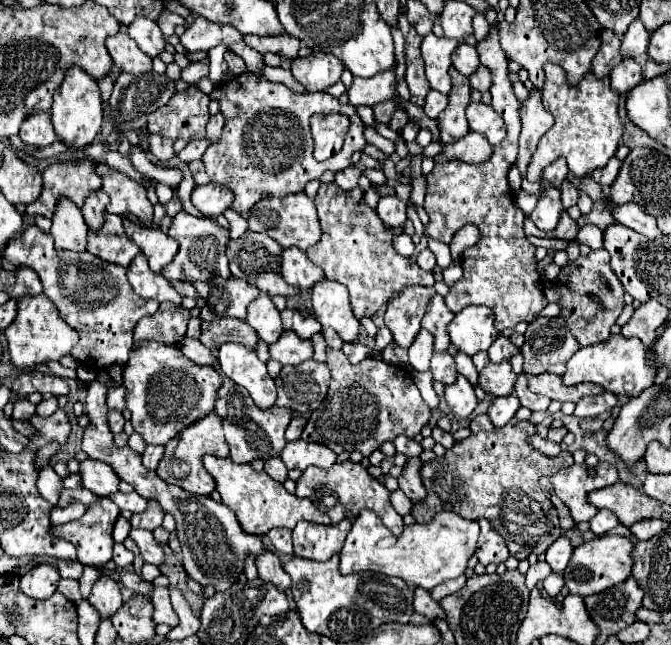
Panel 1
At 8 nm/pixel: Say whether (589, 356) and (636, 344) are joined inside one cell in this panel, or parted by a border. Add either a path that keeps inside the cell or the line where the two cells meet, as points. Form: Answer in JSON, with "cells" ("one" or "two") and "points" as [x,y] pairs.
{"cells":"one","points":[[588,359]]}

